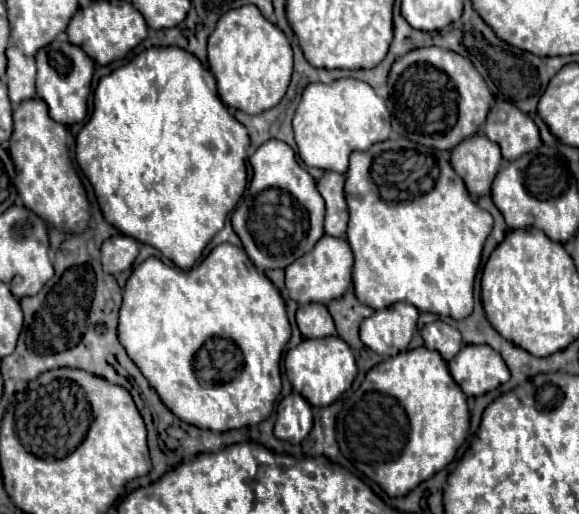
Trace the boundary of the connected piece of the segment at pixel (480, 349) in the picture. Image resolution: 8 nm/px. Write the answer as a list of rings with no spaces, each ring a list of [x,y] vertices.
[[[463,345],[457,357],[449,361],[449,371],[469,397],[485,395],[509,381],[503,357],[489,345]]]

